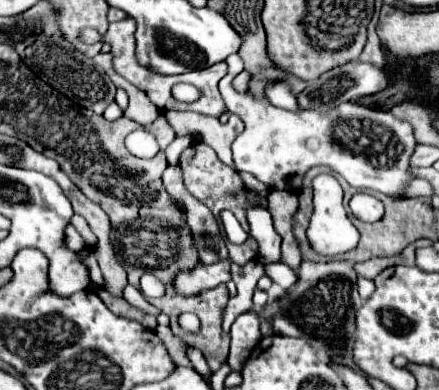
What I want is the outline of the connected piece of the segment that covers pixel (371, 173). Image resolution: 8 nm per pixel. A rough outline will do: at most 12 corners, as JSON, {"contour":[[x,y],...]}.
{"contour":[[220,81],[236,171],[298,191],[326,165],[402,197],[412,127],[356,103],[286,111]]}

